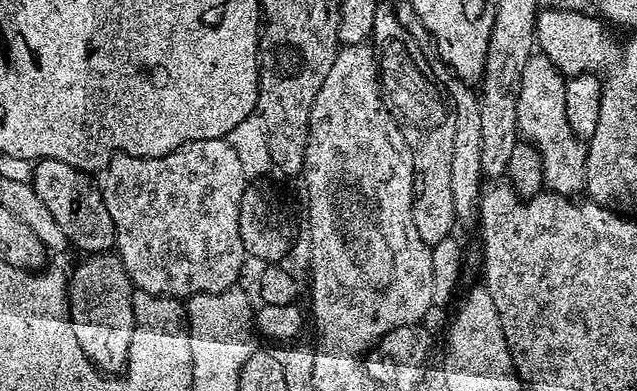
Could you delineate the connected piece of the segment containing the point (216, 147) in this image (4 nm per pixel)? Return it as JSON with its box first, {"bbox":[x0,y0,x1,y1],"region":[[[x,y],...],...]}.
{"bbox":[100,139,248,301],"region":[[[226,139],[192,141],[176,148],[175,151],[164,157],[132,157],[121,153],[113,155],[101,172],[100,186],[104,197],[104,205],[108,205],[108,214],[112,217],[112,225],[116,229],[114,241],[117,257],[126,271],[126,276],[130,278],[131,284],[135,288],[143,290],[144,293],[185,301],[191,295],[220,293],[224,289],[237,284],[240,277],[240,267],[247,256],[244,241],[240,241],[240,197],[244,197],[248,180],[243,167],[240,166],[240,157],[236,157],[236,149],[232,149],[229,141]]]}

